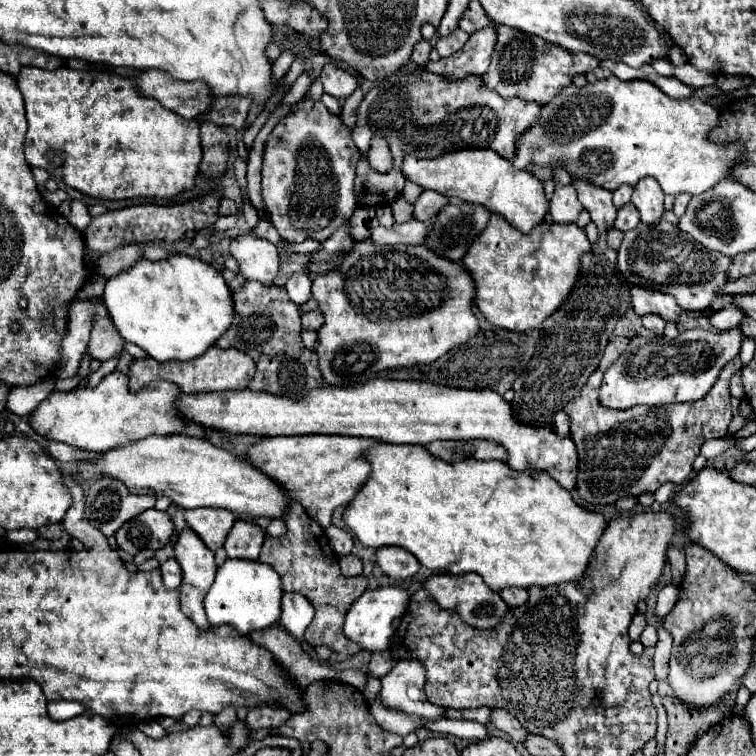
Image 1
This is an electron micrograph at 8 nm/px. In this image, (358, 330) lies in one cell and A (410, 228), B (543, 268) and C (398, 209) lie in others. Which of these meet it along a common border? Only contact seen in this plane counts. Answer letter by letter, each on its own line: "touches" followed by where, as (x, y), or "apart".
A: touches (393, 245)
B: touches (472, 280)
C: apart

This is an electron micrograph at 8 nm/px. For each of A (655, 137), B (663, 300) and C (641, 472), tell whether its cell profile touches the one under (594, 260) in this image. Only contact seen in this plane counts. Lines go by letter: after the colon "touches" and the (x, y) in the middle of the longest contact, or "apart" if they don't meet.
A: touches (593, 185)
B: touches (629, 297)
C: touches (589, 375)

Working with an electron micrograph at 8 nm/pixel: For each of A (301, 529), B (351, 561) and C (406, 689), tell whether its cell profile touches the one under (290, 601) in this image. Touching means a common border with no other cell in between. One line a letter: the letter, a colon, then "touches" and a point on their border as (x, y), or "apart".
A: touches (308, 601)
B: apart
C: apart

